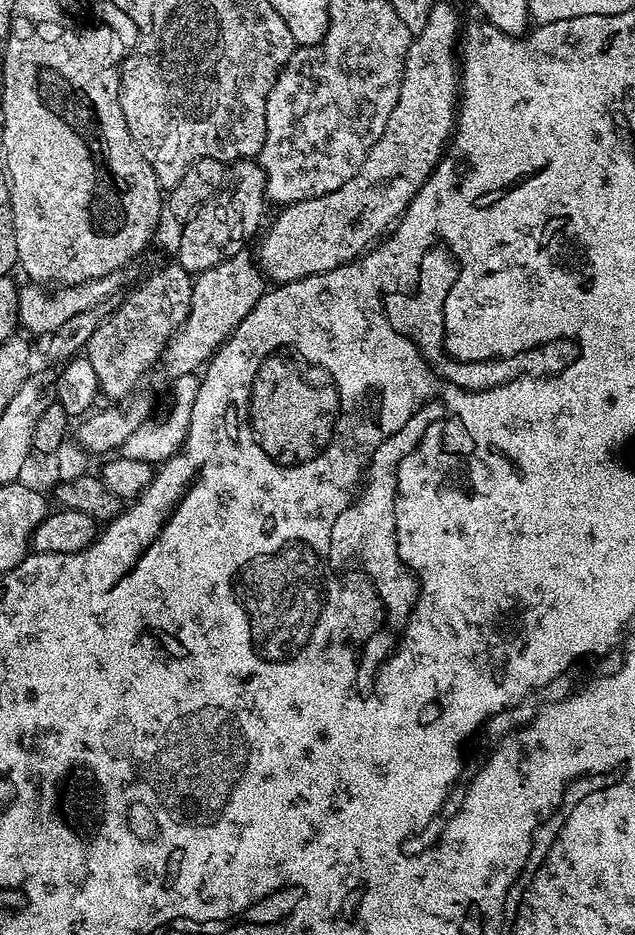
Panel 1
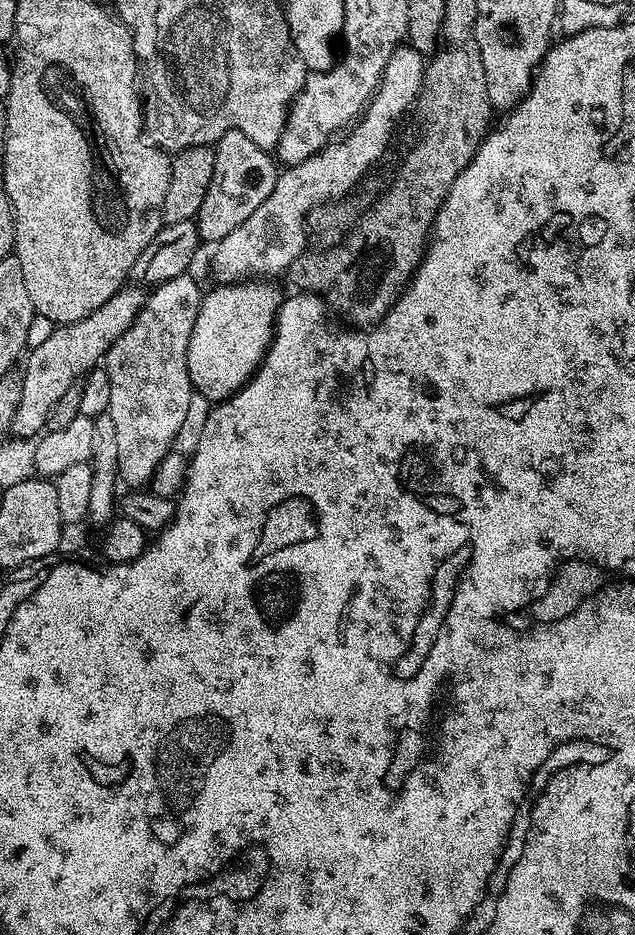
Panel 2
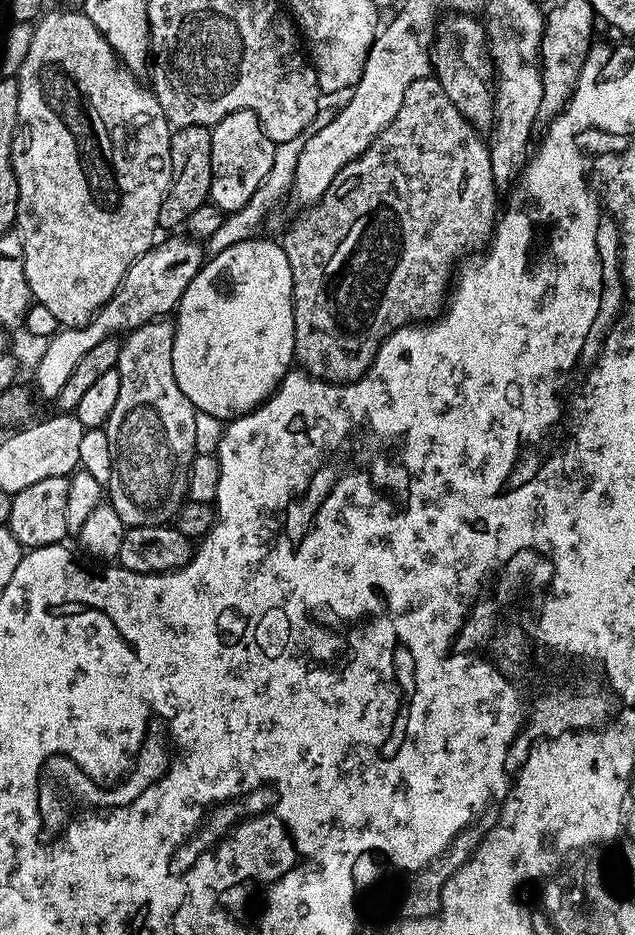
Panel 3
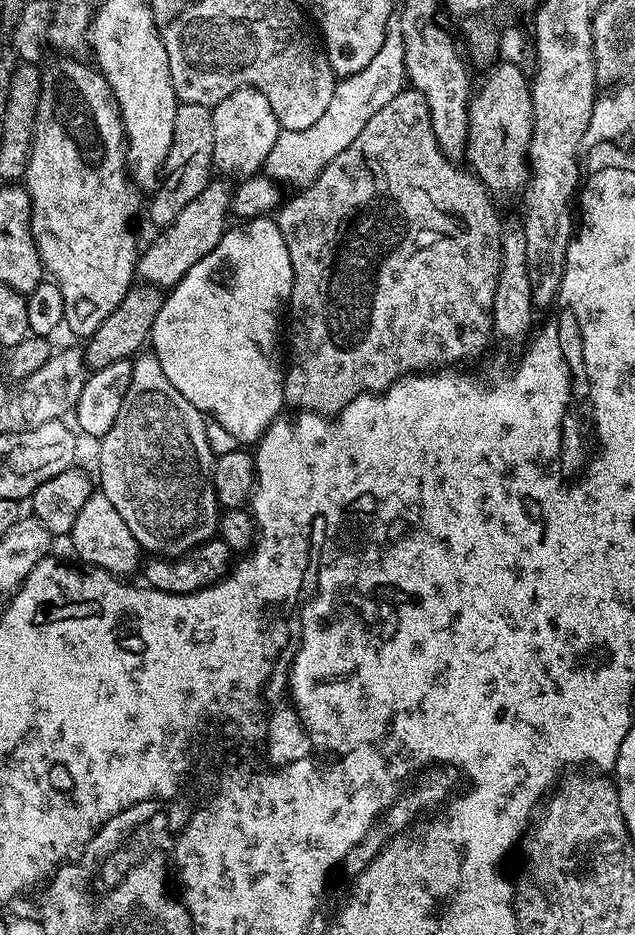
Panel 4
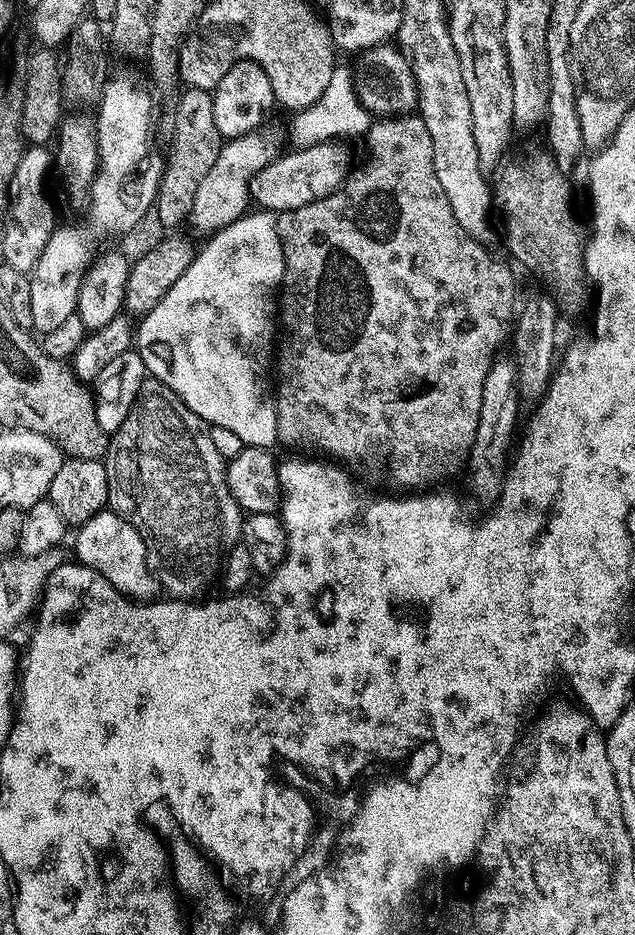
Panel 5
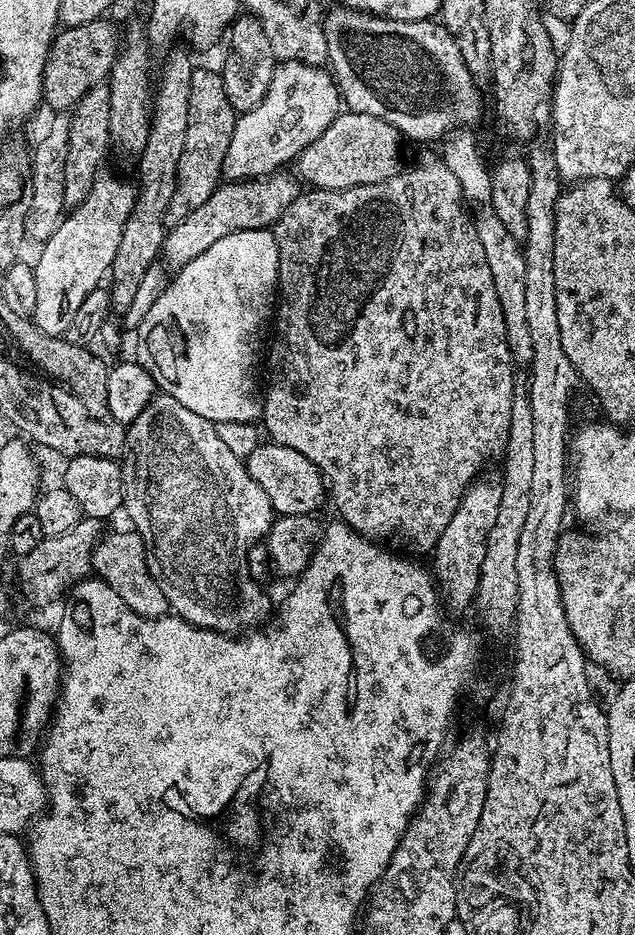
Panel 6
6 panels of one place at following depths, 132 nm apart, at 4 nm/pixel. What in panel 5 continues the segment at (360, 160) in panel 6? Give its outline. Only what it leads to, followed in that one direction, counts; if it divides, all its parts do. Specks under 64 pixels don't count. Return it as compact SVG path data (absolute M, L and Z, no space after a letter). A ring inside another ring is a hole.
M325 143L292 150L282 158L275 157L251 179L249 199L259 209L279 214L329 196L343 185L348 174L348 165L342 159L330 157L334 147L333 143Z

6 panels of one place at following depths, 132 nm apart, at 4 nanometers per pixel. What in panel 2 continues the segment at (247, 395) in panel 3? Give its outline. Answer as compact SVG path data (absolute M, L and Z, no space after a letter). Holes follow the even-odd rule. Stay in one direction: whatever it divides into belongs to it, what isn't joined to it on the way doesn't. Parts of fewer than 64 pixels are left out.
M268 278L239 284L216 284L200 298L198 318L186 354L188 377L195 391L210 402L228 399L259 370L272 345L276 316L280 313L280 288Z

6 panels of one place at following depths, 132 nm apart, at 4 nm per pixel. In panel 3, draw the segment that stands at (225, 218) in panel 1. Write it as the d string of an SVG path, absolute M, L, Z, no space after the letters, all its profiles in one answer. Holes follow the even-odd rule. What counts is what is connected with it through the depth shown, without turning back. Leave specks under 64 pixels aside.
M232 111L211 127L212 181L208 191L211 203L227 214L241 210L262 186L274 164L275 145L265 134L260 119L253 111Z

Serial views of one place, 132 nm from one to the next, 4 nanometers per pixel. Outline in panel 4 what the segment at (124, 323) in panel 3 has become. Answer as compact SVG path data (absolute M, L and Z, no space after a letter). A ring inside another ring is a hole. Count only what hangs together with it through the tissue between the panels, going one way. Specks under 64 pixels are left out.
M219 179L209 180L206 190L202 190L202 194L198 194L198 198L194 198L194 202L190 202L190 206L186 206L186 210L182 210L182 214L178 214L172 224L157 231L157 236L149 242L148 249L139 253L136 276L143 283L161 290L171 290L188 273L190 266L206 258L206 254L210 254L214 246L218 246L229 223L227 220L230 219L229 208L233 191L229 185L223 184L223 179Z

